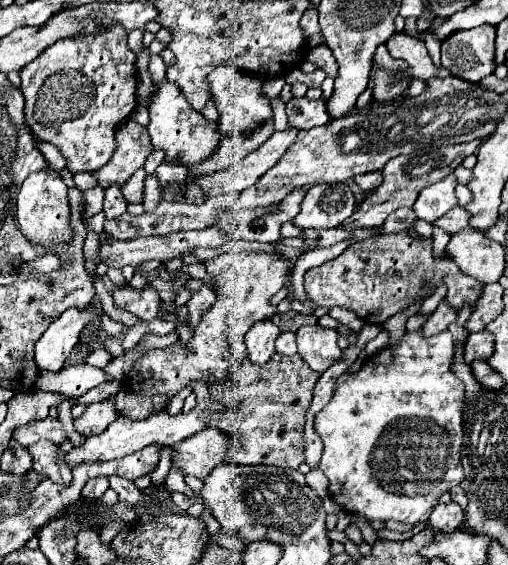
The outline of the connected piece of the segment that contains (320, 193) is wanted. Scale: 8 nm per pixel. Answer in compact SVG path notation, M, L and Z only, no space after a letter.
M316 184L306 192L294 224L306 228L338 228L356 210L356 198L348 184Z

